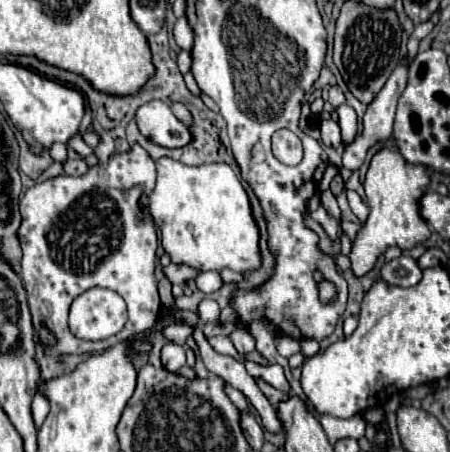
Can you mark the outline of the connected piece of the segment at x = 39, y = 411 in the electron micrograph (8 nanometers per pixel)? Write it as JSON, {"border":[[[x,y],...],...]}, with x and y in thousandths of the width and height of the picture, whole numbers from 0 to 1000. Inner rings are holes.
{"border":[[[84,867],[84,872],[80,872],[80,881],[76,881],[76,889],[71,889],[71,916],[76,916],[76,938],[80,938],[84,947],[93,942],[98,925],[107,920],[107,907],[111,907],[111,894],[107,894],[107,881],[102,881],[102,872]]]}

